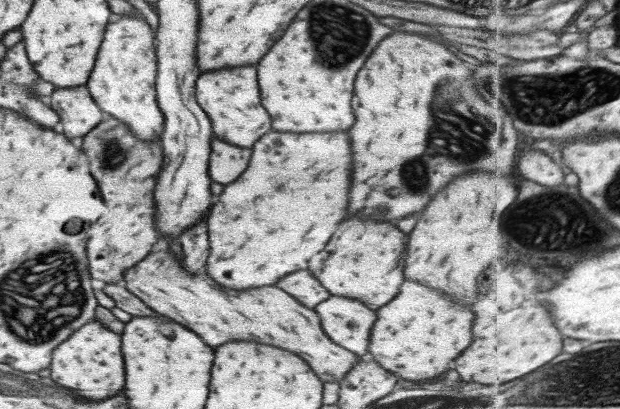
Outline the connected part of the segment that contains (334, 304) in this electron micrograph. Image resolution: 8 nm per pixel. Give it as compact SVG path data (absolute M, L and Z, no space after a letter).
M329 295L313 311L319 317L322 331L328 339L358 357L367 354L369 333L376 314L364 303Z

